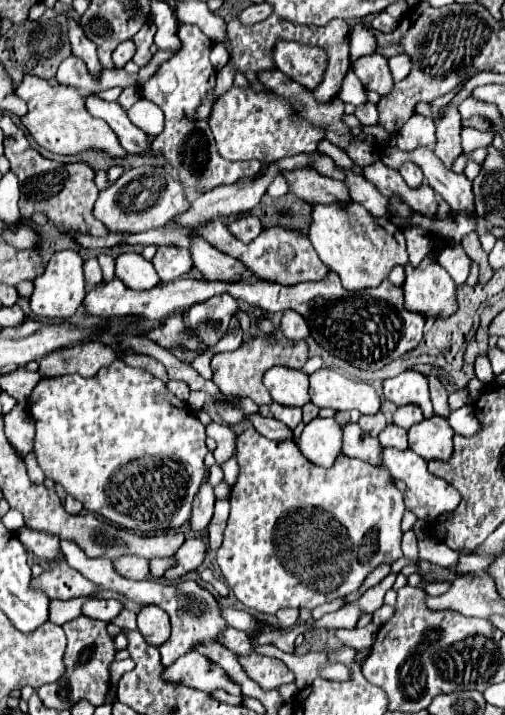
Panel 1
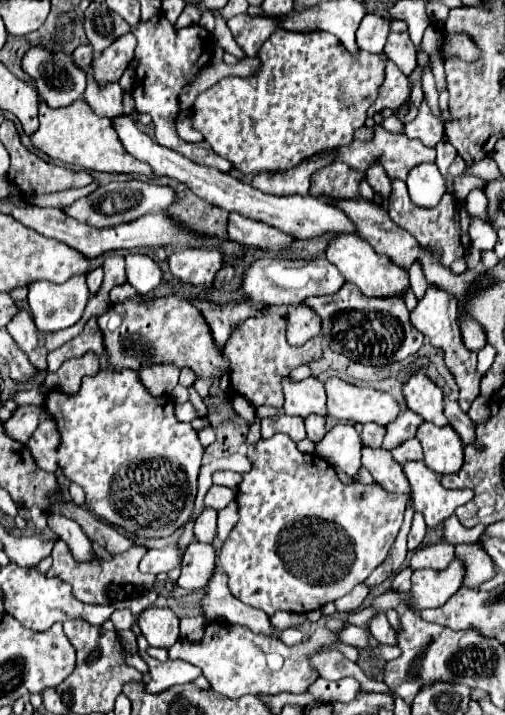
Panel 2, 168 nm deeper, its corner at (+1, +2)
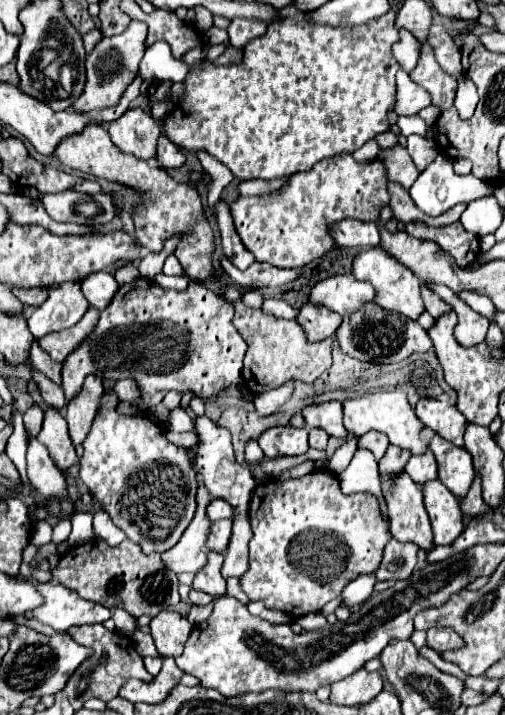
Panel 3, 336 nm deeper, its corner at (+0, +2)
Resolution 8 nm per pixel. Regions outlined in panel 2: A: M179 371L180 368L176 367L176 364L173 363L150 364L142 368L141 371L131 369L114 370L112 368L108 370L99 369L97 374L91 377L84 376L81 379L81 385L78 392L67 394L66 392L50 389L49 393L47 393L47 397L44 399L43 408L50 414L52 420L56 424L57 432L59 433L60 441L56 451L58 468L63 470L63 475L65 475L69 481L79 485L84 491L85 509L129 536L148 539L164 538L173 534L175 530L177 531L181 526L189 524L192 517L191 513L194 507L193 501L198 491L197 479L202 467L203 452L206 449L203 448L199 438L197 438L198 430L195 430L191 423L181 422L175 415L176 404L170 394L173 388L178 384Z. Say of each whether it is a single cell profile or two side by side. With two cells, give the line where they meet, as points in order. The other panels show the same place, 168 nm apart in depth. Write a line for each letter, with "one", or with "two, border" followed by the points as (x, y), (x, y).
A: two, border (139, 371), (141, 382), (150, 393), (153, 395), (169, 395)

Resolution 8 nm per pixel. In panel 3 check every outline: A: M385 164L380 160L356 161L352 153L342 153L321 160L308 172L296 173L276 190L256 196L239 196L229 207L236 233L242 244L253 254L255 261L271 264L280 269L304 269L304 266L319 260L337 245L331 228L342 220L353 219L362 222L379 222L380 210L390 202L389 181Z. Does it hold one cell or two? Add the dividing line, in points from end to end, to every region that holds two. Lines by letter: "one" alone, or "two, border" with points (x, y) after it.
A: one

